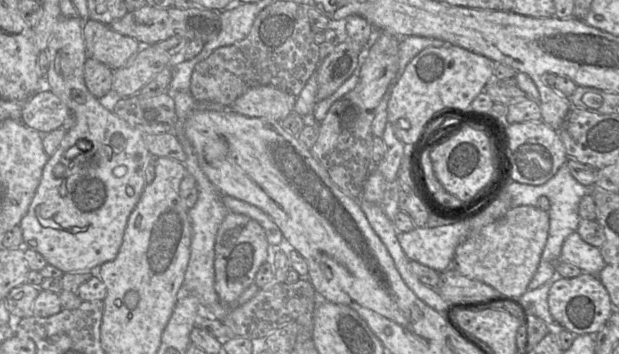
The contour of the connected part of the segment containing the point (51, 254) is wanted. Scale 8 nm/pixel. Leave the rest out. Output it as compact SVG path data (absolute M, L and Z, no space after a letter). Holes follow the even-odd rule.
M60 17L54 26L52 35L48 41L47 47L44 51L49 60L49 68L45 78L43 78L44 89L50 89L60 100L68 107L71 114L75 117L76 123L73 127L66 131L64 138L56 151L49 157L47 163L44 166L40 184L35 192L35 195L30 203L27 213L22 218L19 226L23 235L23 247L31 248L39 252L47 261L49 265L52 265L60 269L63 273L79 272L82 270L97 270L103 263L115 259L120 249L123 240L123 234L127 225L129 215L138 203L142 192L146 186L145 182L145 168L147 167L151 157L153 157L147 150L144 143L144 135L140 131L132 128L123 119L119 118L112 111L106 109L101 105L99 100L94 97L86 87L84 80L84 65L88 59L86 52L84 38L82 34L83 20L80 18L67 18ZM83 139L91 145L91 150L88 152L82 152L74 147L75 143Z

